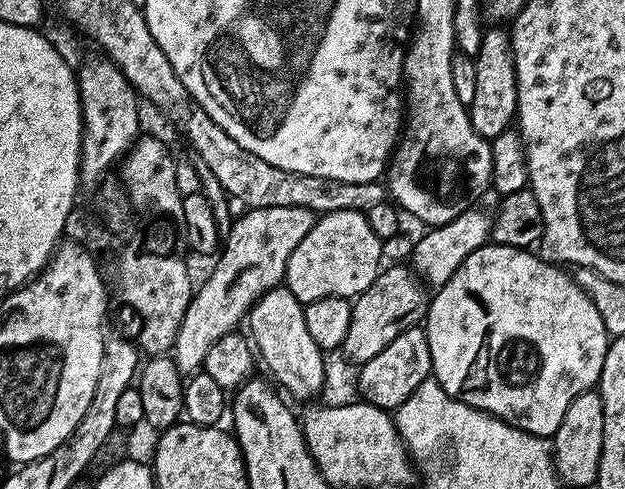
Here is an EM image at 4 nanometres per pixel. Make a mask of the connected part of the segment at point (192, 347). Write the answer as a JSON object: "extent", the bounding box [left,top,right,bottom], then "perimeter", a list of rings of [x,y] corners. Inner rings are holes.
{"extent":[171,206,316,375],"perimeter":[[[263,206],[244,210],[243,215],[232,225],[228,235],[224,236],[220,253],[216,258],[213,273],[198,286],[191,298],[189,308],[182,319],[181,329],[175,338],[171,355],[180,374],[191,375],[198,372],[209,349],[225,335],[232,334],[238,327],[239,321],[246,318],[256,300],[267,291],[278,286],[285,278],[289,257],[301,243],[302,238],[316,221],[314,211],[301,206]]]}

